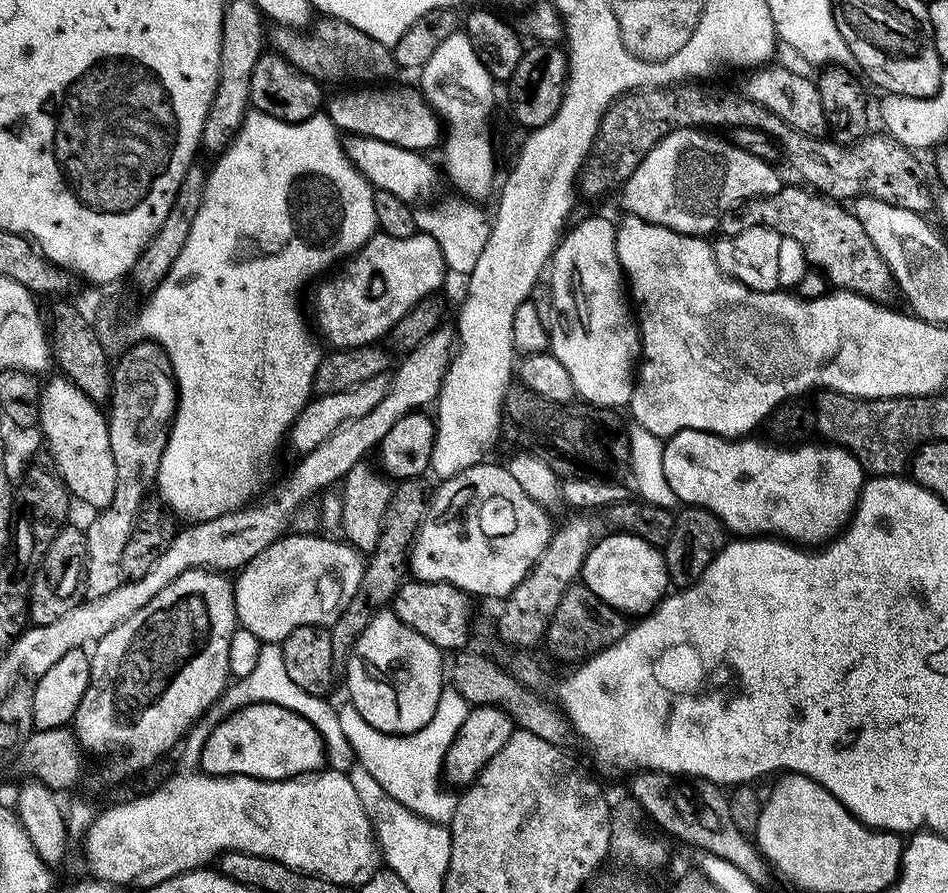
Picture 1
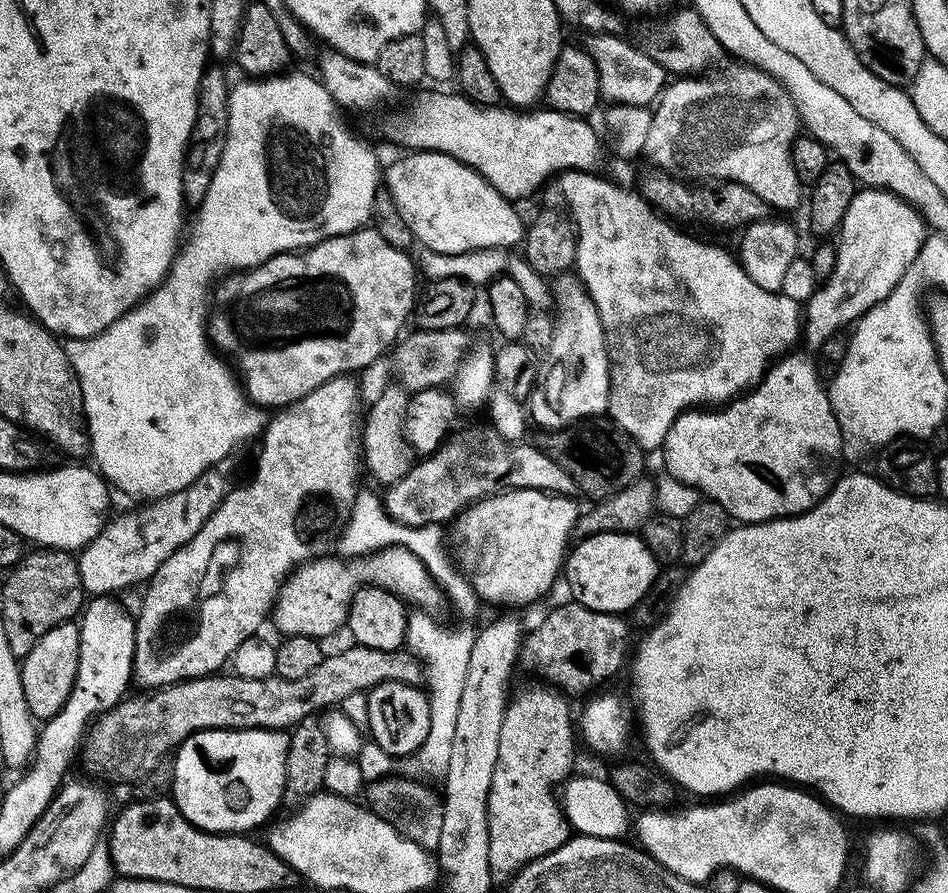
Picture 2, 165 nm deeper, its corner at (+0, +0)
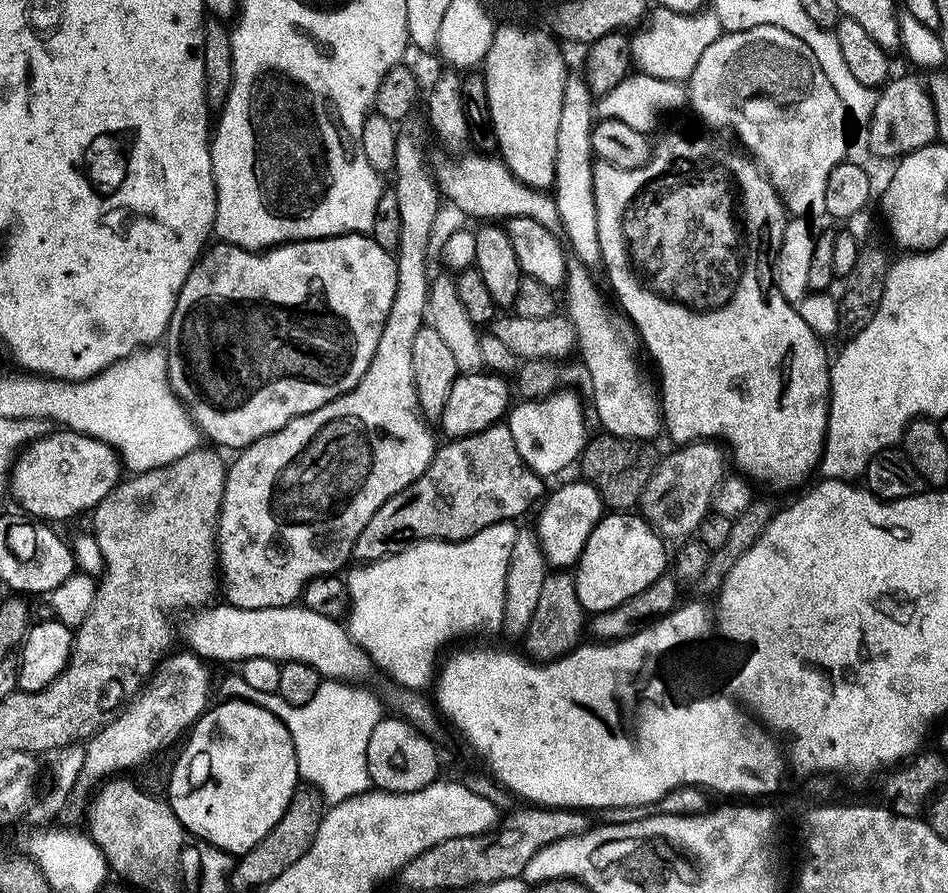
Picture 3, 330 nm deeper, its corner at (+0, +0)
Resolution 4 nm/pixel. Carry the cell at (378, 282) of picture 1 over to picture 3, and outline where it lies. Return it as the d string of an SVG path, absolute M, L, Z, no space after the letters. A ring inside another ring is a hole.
M346 232L343 236L322 236L318 240L294 240L275 245L259 254L247 248L239 248L237 244L223 242L214 244L201 255L190 270L176 299L174 314L168 323L166 333L168 384L173 394L184 405L192 423L207 439L209 436L213 440L213 445L225 444L228 448L243 450L249 448L258 438L282 430L286 422L302 414L310 414L326 406L334 398L346 394L359 382L362 374L366 374L374 358L374 350L378 350L378 338L382 334L382 326L394 302L394 290L398 284L396 257L393 253L382 250L382 246L378 246L378 242L374 242L371 235L359 232Z

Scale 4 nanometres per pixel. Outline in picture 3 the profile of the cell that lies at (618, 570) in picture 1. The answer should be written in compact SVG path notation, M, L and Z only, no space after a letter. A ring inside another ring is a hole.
M616 510L605 515L590 534L574 568L578 598L584 609L592 614L604 612L607 608L626 602L632 596L640 595L642 590L646 590L646 586L650 586L650 582L665 575L670 556L669 553L664 553L664 547L666 547L665 541L649 526L643 516L628 510Z

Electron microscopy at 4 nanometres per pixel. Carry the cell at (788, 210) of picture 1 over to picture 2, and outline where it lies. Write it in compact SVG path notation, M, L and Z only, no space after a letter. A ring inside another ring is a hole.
M648 170L640 180L638 191L653 208L659 210L665 217L677 216L680 220L693 220L696 224L709 224L712 228L737 228L743 229L749 224L763 220L769 215L768 203L754 190L744 184L729 184L720 182L711 192L708 186L693 186L683 179L659 170Z

